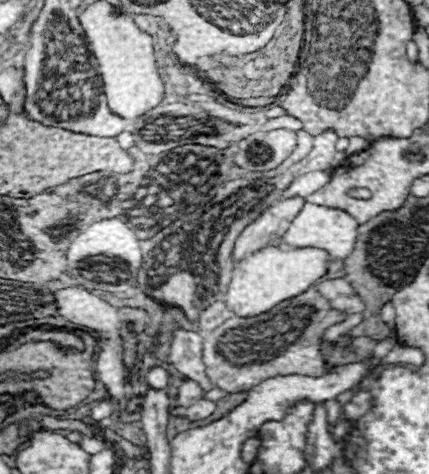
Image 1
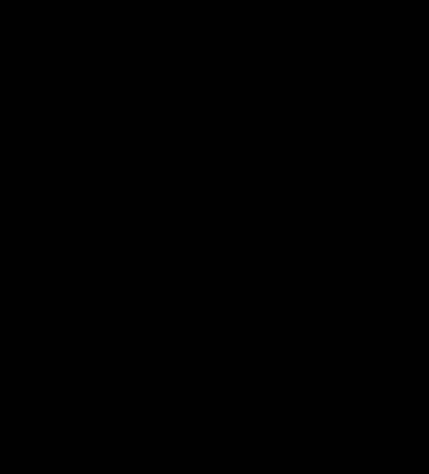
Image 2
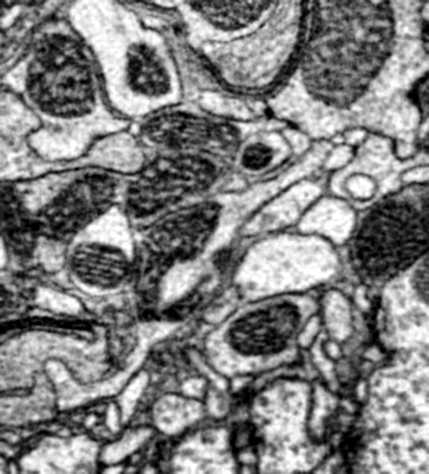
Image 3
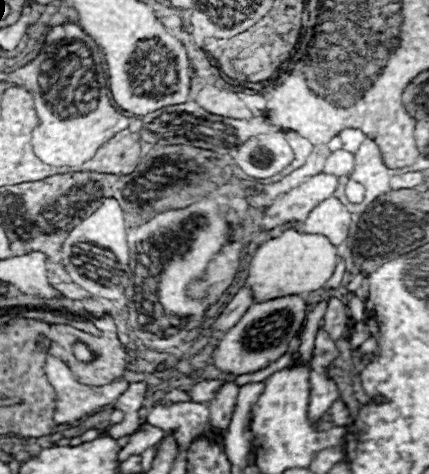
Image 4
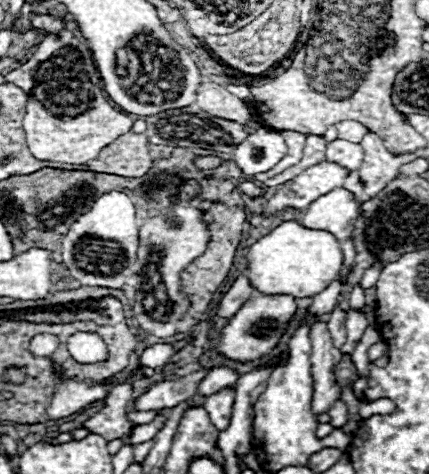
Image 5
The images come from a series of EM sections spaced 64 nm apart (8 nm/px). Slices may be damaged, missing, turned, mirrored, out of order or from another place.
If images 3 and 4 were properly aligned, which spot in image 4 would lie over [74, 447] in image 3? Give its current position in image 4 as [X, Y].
[79, 455]

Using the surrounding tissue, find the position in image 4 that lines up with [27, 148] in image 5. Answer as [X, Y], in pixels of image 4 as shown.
[33, 153]

